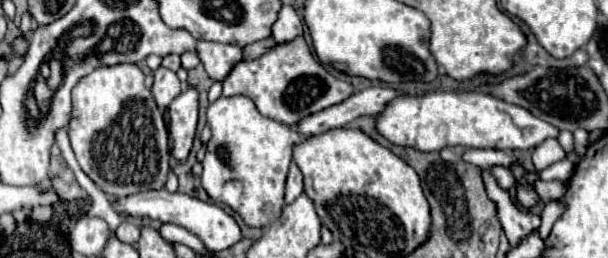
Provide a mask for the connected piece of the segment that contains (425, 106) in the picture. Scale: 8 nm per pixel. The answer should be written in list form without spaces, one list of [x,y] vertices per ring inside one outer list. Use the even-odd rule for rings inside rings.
[[[433,91],[423,97],[403,95],[393,99],[387,109],[377,117],[377,129],[395,145],[415,147],[419,151],[439,151],[443,147],[465,147],[465,149],[531,149],[541,145],[549,137],[557,137],[561,147],[573,151],[573,135],[561,131],[531,115],[527,109],[507,103],[489,93],[471,91]]]

